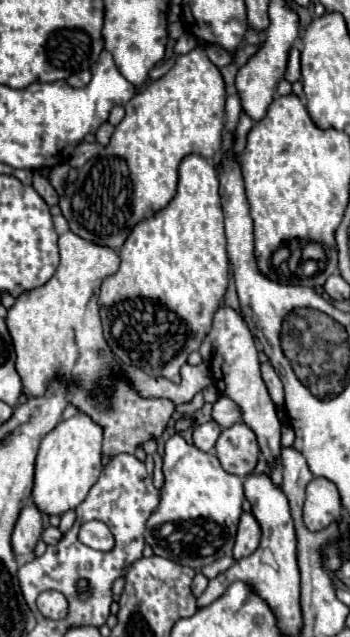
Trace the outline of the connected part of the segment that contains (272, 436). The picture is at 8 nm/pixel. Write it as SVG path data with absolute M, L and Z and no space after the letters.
M222 306L214 314L210 340L212 340L212 348L214 348L214 358L210 364L212 382L222 396L228 396L230 400L234 400L240 406L244 424L248 424L252 428L252 432L258 438L262 456L266 458L268 466L274 468L274 462L280 458L280 450L282 450L282 446L280 446L280 422L276 416L274 402L270 400L266 384L260 376L260 362L258 362L258 350L254 344L254 336L238 312Z

